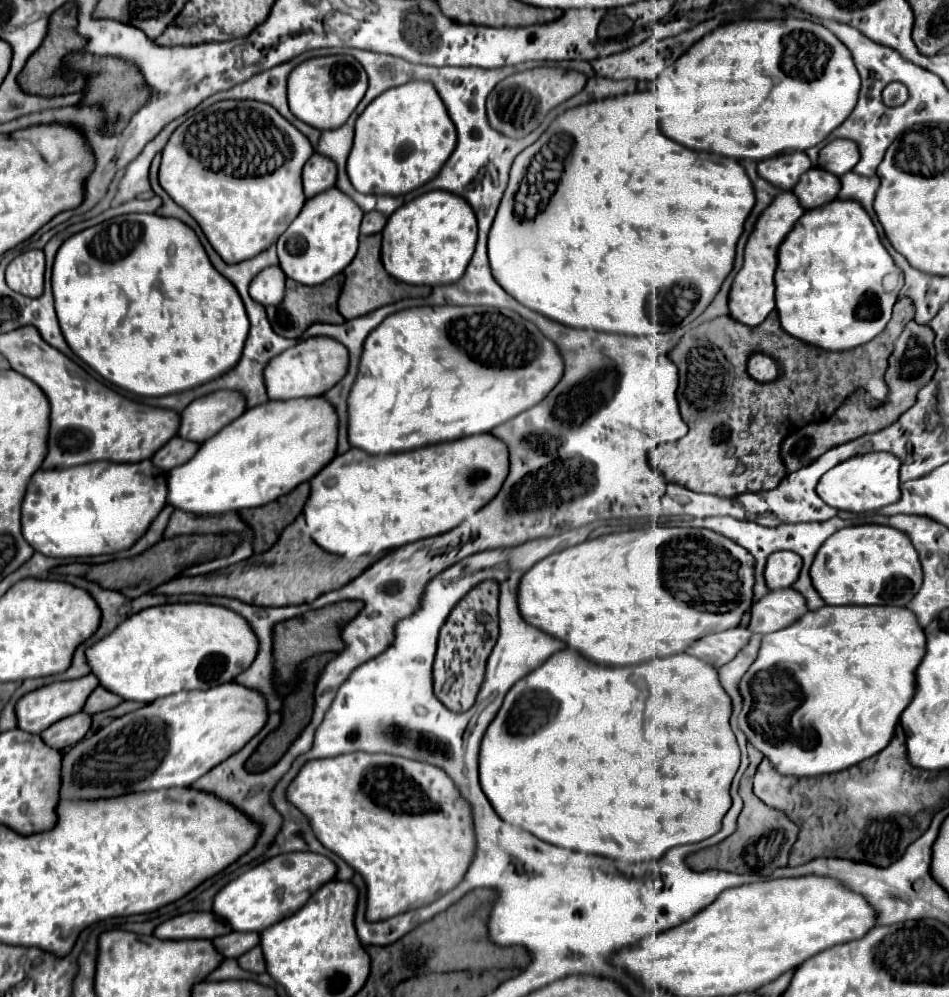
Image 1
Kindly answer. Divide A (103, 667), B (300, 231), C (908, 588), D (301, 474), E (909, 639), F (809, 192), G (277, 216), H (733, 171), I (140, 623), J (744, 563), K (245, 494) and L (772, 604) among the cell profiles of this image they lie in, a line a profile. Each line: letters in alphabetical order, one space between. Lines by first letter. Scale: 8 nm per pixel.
A I
B
C
D K
E
F
G
H
J
L

